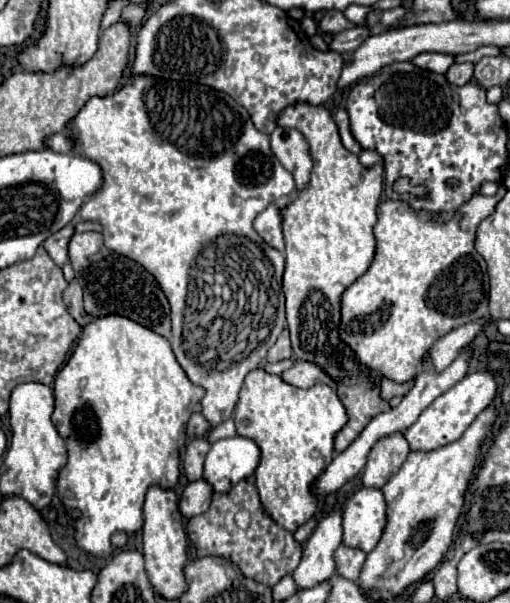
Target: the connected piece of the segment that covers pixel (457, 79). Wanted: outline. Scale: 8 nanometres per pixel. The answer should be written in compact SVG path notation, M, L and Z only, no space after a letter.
M454 62L452 68L448 68L448 72L446 72L446 80L450 84L464 86L466 82L472 80L472 70L474 70L474 64L472 62L462 62L462 64Z

